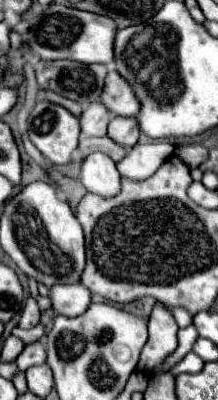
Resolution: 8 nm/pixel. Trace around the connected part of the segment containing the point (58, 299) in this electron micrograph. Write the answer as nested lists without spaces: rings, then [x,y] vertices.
[[[81,283],[55,285],[49,289],[49,299],[51,299],[51,307],[57,315],[75,317],[75,315],[81,315],[87,311],[87,307],[91,303],[91,293]]]

